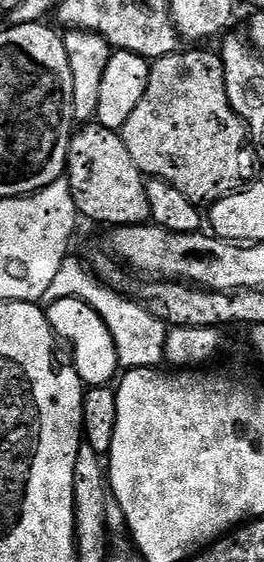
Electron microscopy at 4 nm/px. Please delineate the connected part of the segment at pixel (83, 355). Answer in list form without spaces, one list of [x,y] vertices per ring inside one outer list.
[[[62,297],[50,302],[46,314],[51,320],[51,327],[55,331],[56,338],[60,342],[68,341],[71,344],[71,349],[75,352],[73,368],[75,374],[83,380],[84,386],[110,386],[121,369],[118,349],[104,314],[100,310],[98,313],[89,302],[90,300],[81,297]]]

